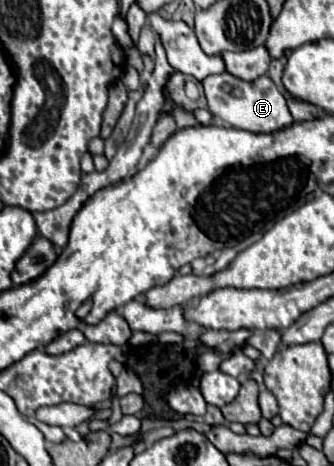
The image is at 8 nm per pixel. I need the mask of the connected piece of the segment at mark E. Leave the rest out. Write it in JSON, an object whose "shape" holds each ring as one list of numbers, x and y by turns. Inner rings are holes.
{"shape":[[224,71,220,75,206,77,202,81,202,85,206,89,210,113,226,125,246,129,252,133,272,133,272,131,280,131,294,123,282,91,276,87,276,83,268,75,262,75,260,79,248,83,244,79,236,79,234,75,228,75]]}

